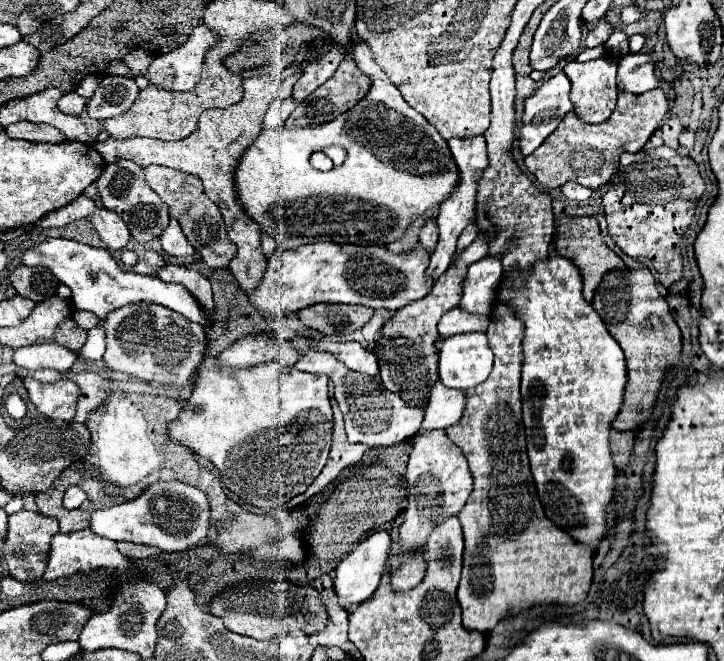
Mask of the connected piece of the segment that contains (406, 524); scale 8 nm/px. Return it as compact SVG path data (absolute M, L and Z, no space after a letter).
M443 429L423 431L413 441L413 451L407 463L407 511L405 521L399 527L399 541L403 547L411 547L423 543L429 537L431 529L435 529L449 515L457 515L463 509L469 493L473 491L473 479L469 473L467 459L461 455L459 447L451 443Z

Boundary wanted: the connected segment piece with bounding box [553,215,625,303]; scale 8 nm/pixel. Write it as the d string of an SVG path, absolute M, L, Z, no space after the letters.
M561 215L557 219L557 223L555 223L553 243L555 243L555 249L557 249L559 255L571 257L573 263L579 267L579 271L583 275L583 297L589 303L591 303L593 291L601 283L603 275L609 273L611 269L623 269L625 267L621 257L603 243L603 237L599 233L599 225L597 225L595 217L569 217L569 215Z

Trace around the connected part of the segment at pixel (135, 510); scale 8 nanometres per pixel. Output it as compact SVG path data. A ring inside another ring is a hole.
M159 481L147 487L137 499L95 511L91 517L91 529L113 541L149 545L165 553L183 553L205 541L209 517L209 501L203 491L181 481Z

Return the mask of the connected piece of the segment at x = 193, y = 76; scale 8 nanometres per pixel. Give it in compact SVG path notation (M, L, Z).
M199 23L189 35L187 43L171 53L159 55L153 59L147 79L163 89L171 91L191 91L199 83L201 65L205 61L205 53L215 47L219 41L219 33L209 29L205 23Z

